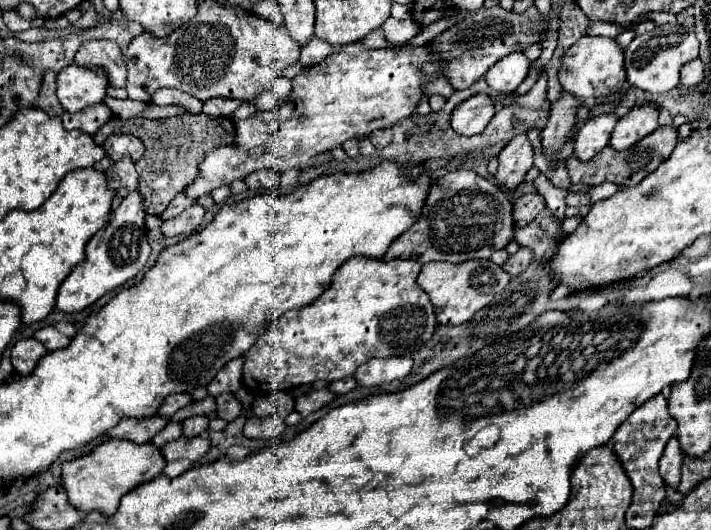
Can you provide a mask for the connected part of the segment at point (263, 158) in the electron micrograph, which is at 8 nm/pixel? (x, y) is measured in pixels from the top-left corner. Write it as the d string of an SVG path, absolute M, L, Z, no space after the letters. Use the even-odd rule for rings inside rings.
M357 42L357 44L349 44L345 48L335 50L323 62L305 70L307 72L301 72L293 78L293 90L285 100L281 100L285 104L281 104L277 110L255 112L253 116L235 122L237 132L235 132L233 144L215 148L213 152L205 156L205 160L199 166L199 176L189 188L185 188L185 194L189 198L197 200L205 194L211 194L219 186L229 186L231 182L243 180L251 172L257 172L263 168L273 168L275 172L285 172L291 168L301 170L305 168L305 162L311 160L313 156L339 148L345 140L353 136L363 136L363 134L369 136L375 130L395 126L397 122L401 122L403 118L415 112L415 106L421 98L421 84L423 84L419 72L437 76L439 64L437 64L437 58L429 54L427 48L411 48L411 50L393 52L393 50L371 50L371 48L361 46L361 42Z

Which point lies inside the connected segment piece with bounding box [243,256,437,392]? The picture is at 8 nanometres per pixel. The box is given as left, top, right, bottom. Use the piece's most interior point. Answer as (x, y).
(374, 309)

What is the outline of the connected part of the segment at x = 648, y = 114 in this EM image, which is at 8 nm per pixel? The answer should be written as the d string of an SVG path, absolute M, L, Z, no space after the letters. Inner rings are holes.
M651 102L633 106L625 116L619 118L609 146L613 146L615 150L629 148L631 144L645 138L659 126L657 118L659 118L659 106L655 106Z

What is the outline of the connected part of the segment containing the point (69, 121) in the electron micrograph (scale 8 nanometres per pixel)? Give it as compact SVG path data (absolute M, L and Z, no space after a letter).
M93 104L79 112L63 112L61 116L63 126L67 130L83 130L87 134L95 134L107 120L109 120L109 108L105 104Z

